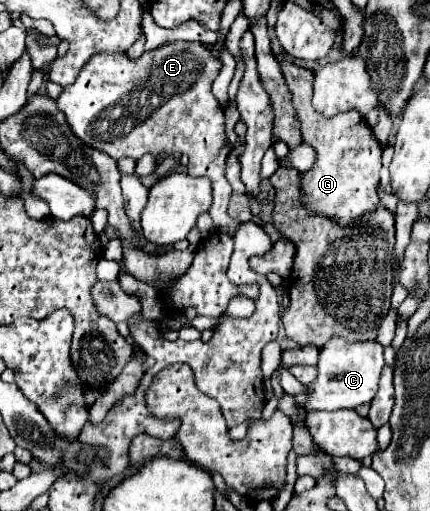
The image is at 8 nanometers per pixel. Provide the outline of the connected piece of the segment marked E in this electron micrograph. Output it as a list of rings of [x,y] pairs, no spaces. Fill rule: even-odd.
[[[174,41],[160,45],[152,51],[144,51],[138,61],[132,61],[126,53],[96,53],[88,65],[80,71],[80,77],[56,99],[60,111],[64,111],[68,125],[88,147],[100,149],[108,153],[112,159],[132,157],[140,159],[144,153],[150,153],[154,159],[160,155],[172,157],[176,153],[190,157],[190,175],[192,177],[210,177],[214,189],[214,201],[210,209],[210,217],[214,221],[216,231],[236,233],[240,223],[228,215],[228,201],[232,195],[232,187],[224,177],[226,157],[232,145],[224,133],[224,111],[220,103],[212,95],[212,81],[222,69],[222,61],[212,57],[210,49],[200,41]]]

